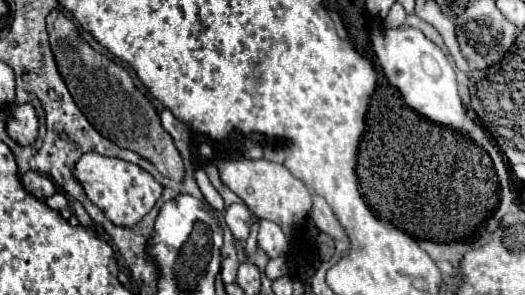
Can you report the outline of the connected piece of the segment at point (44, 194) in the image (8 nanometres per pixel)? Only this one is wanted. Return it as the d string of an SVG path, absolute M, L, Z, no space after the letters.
M26 172L22 176L22 186L24 186L26 192L36 196L38 200L46 200L56 192L52 180L48 176L44 176L44 174L38 174L38 172Z

